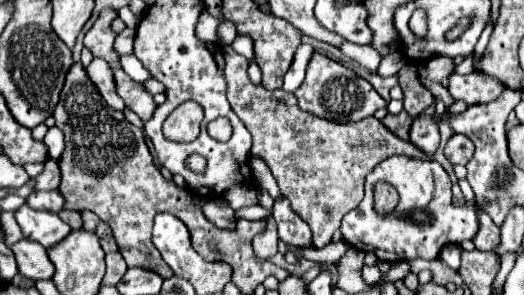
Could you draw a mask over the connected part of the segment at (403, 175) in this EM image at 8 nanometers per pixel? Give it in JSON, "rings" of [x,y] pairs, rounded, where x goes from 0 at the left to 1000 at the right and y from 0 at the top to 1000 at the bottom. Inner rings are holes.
{"rings":[[[752,525],[721,553],[698,593],[695,675],[679,708],[660,722],[653,742],[653,810],[687,844],[714,851],[714,864],[740,892],[760,892],[767,878],[832,878],[847,831],[878,831],[901,810],[912,783],[912,729],[905,695],[866,702],[859,654],[859,600],[832,546],[802,546],[775,525]],[[718,614],[737,614],[756,634],[763,688],[752,722],[725,736],[710,695],[710,634]]]}

